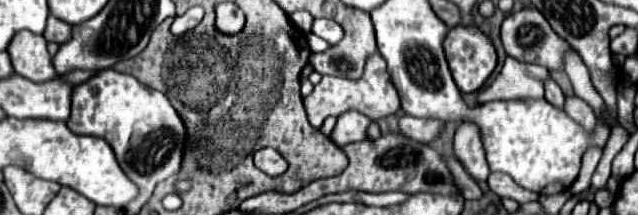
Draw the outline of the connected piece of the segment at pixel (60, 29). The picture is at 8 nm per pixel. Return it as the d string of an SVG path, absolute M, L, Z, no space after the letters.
M49 17L47 19L47 27L45 27L45 33L43 33L43 37L47 39L47 41L55 41L55 43L65 43L65 41L69 41L71 39L71 27L67 25L67 23L63 23L61 19L57 19L57 17Z

